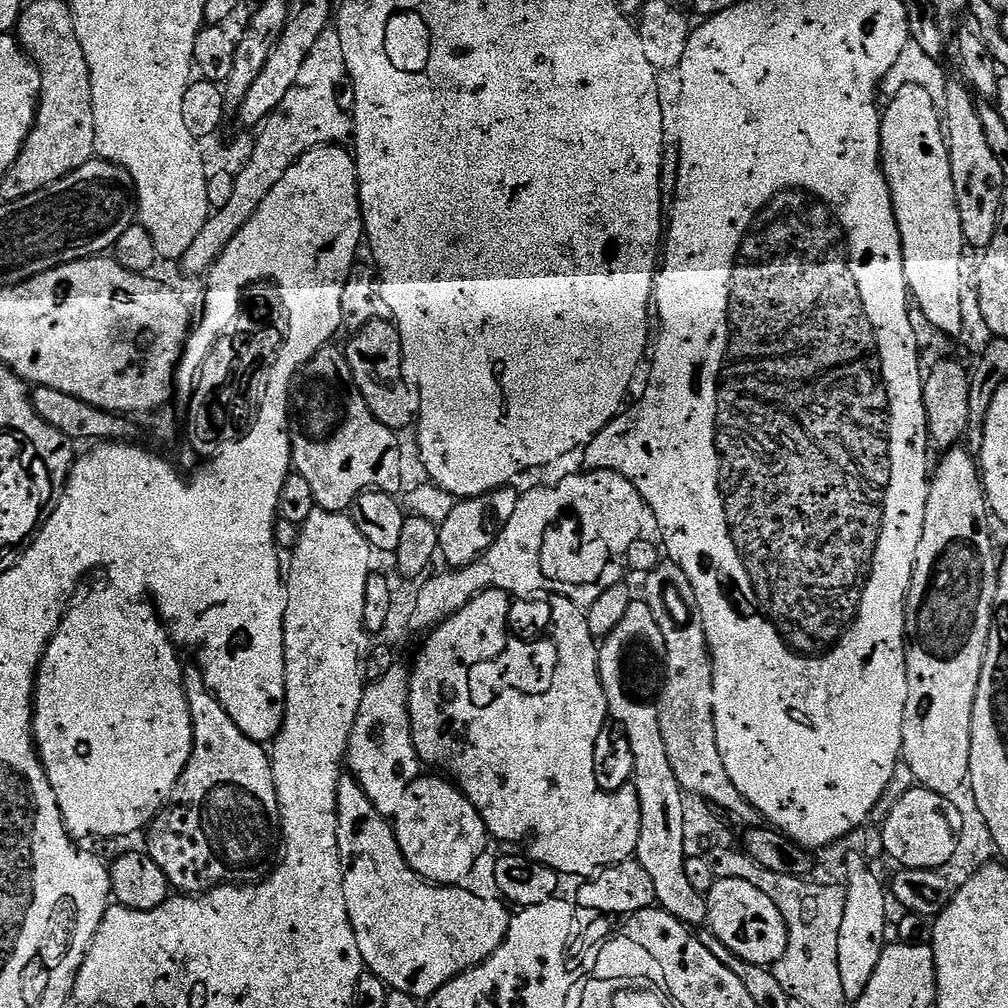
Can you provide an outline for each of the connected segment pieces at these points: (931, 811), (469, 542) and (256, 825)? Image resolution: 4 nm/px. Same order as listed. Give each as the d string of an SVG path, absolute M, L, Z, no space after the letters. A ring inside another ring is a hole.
M912 786L892 804L888 817L882 823L883 851L892 860L897 860L900 868L943 869L951 865L954 858L956 836L962 826L958 809L946 796L932 792L929 788Z
M505 486L496 488L481 496L470 496L455 501L453 510L442 521L439 527L439 555L449 569L465 568L474 561L498 538L498 534L510 522L510 514L514 514L514 506L518 499L515 487Z
M192 666L192 669L189 667L185 671L184 689L186 690L186 702L190 706L190 718L192 719L192 753L178 778L178 782L174 786L174 790L169 794L168 801L165 802L164 807L160 809L158 815L155 816L146 829L146 835L148 835L146 851L154 862L158 862L162 874L166 874L169 885L177 893L203 894L209 888L218 888L222 884L235 881L239 872L246 871L255 860L260 860L267 854L268 847L272 844L272 832L274 836L274 829L280 819L280 807L278 806L276 783L272 777L272 761L265 745L255 744L250 738L246 738L246 734L242 734L242 730L238 730L238 726L234 726L233 720L230 719L230 714L226 714L226 710L222 710L218 698L214 698L214 694L206 686L199 667Z

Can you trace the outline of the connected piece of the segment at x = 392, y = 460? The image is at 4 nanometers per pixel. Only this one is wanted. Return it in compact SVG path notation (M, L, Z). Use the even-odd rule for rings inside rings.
M336 346L318 350L299 373L290 397L290 435L295 471L310 482L316 507L347 513L362 492L399 493L397 433L372 417L354 382L348 357Z

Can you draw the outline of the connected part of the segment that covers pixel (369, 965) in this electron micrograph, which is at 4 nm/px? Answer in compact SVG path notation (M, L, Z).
M351 774L341 775L338 782L336 813L346 910L350 914L350 926L354 930L354 938L358 938L358 950L367 971L382 978L391 991L410 994L415 1000L424 1002L455 976L490 958L490 954L498 950L508 933L510 919L503 899L475 896L467 892L464 886L429 884L421 878L406 862L389 817L378 814L374 802L366 798L366 790L362 790L356 777Z

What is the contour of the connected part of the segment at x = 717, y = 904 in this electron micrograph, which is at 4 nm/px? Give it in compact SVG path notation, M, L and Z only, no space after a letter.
M742 878L717 880L706 894L708 902L707 927L727 948L734 950L738 958L751 964L771 966L788 952L788 927L784 915L750 882Z

